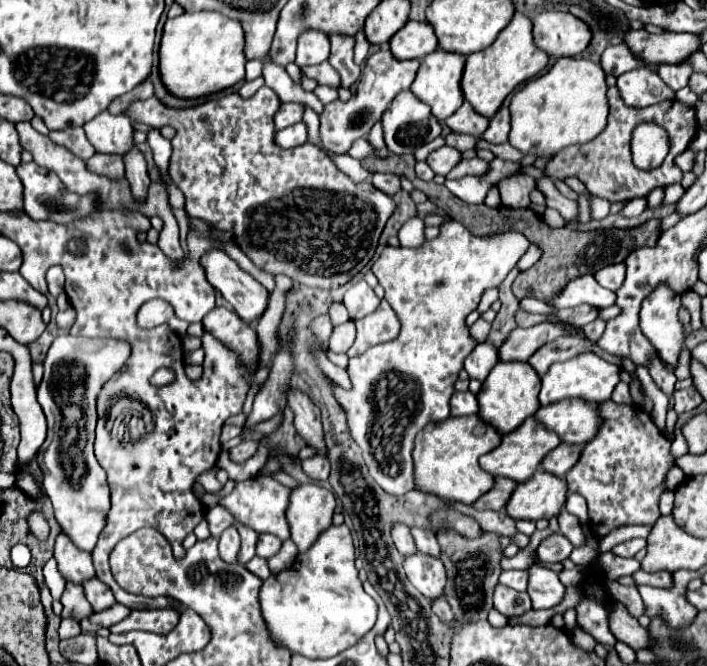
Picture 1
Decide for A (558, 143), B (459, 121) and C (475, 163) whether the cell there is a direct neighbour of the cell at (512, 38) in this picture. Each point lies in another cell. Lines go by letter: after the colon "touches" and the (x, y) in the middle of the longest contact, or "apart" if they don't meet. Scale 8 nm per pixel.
A: touches (525, 82)
B: touches (476, 109)
C: apart

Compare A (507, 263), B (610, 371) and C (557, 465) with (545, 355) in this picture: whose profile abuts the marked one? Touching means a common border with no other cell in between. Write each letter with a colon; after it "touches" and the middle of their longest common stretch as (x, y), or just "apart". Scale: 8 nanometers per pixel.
A: apart
B: touches (572, 358)
C: apart

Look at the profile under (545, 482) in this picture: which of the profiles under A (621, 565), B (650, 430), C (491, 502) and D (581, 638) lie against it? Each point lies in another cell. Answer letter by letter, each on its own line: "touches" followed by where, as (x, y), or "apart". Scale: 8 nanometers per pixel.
A: apart
B: touches (566, 484)
C: touches (510, 496)
D: apart

